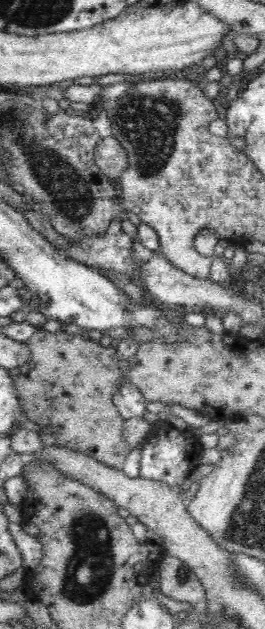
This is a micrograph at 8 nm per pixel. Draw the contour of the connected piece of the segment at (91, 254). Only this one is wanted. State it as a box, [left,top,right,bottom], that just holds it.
[67,217,136,276]

